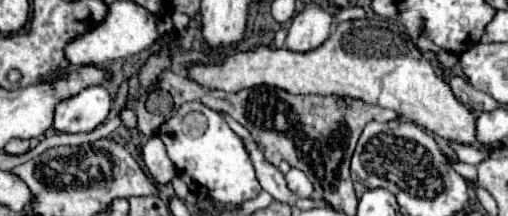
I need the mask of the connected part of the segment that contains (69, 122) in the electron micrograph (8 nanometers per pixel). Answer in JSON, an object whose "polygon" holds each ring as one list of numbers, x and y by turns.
{"polygon":[[88,87,76,97,60,103,54,111,54,129,60,133,88,133,104,123,112,107,106,87]]}

